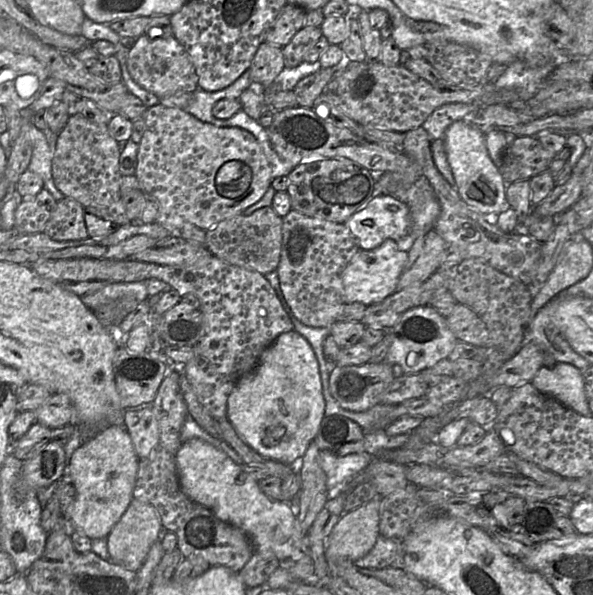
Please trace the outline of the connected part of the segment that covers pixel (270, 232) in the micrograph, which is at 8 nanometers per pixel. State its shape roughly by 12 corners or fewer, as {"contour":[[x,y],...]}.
{"contour":[[271,206],[206,231],[204,246],[266,275],[280,262],[283,218]]}

